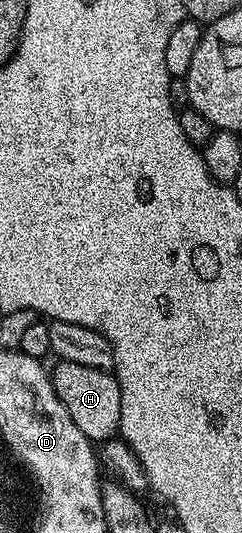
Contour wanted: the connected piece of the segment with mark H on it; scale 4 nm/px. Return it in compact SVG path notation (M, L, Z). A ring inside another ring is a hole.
M59 360L56 365L52 369L54 390L60 403L64 403L68 415L72 415L72 423L84 431L91 443L117 438L120 427L120 387L113 372L63 360Z

